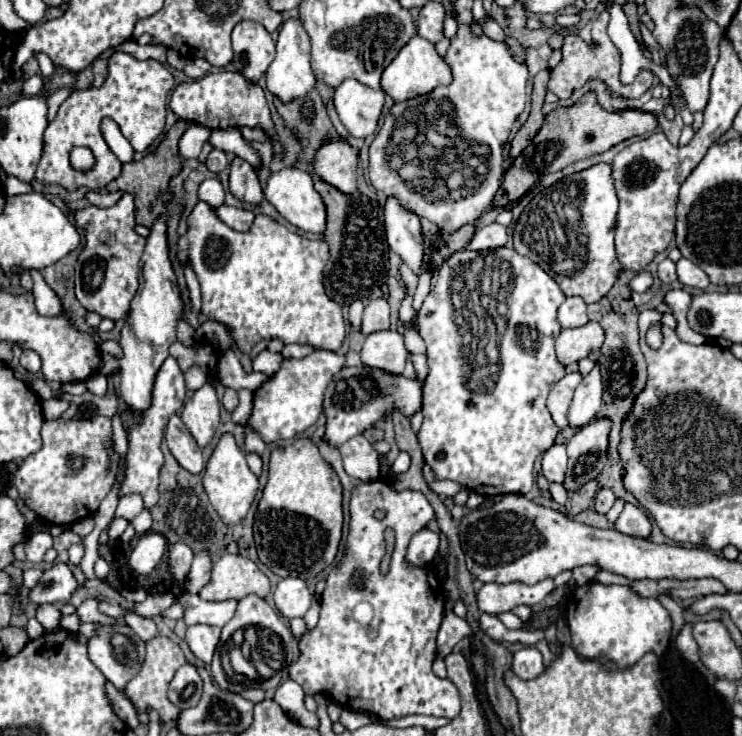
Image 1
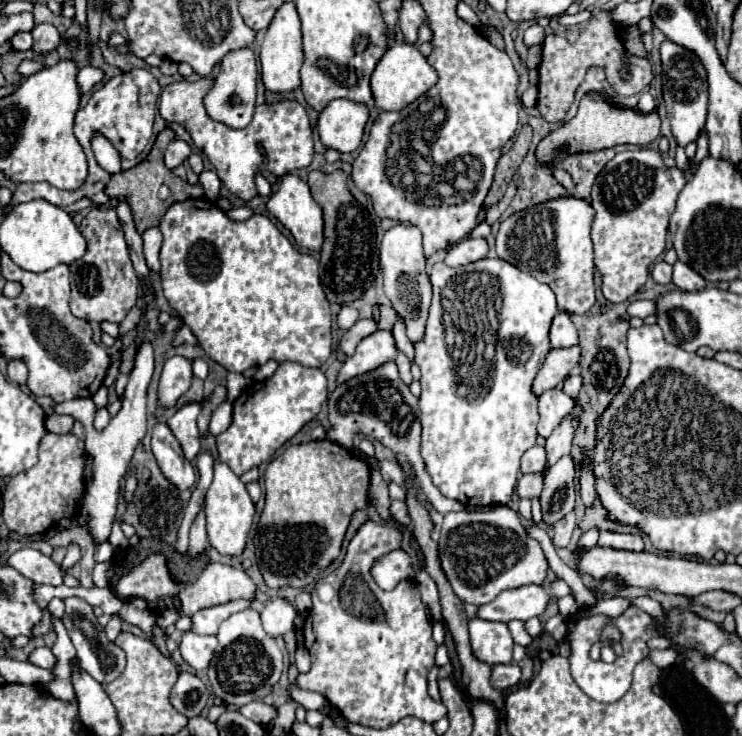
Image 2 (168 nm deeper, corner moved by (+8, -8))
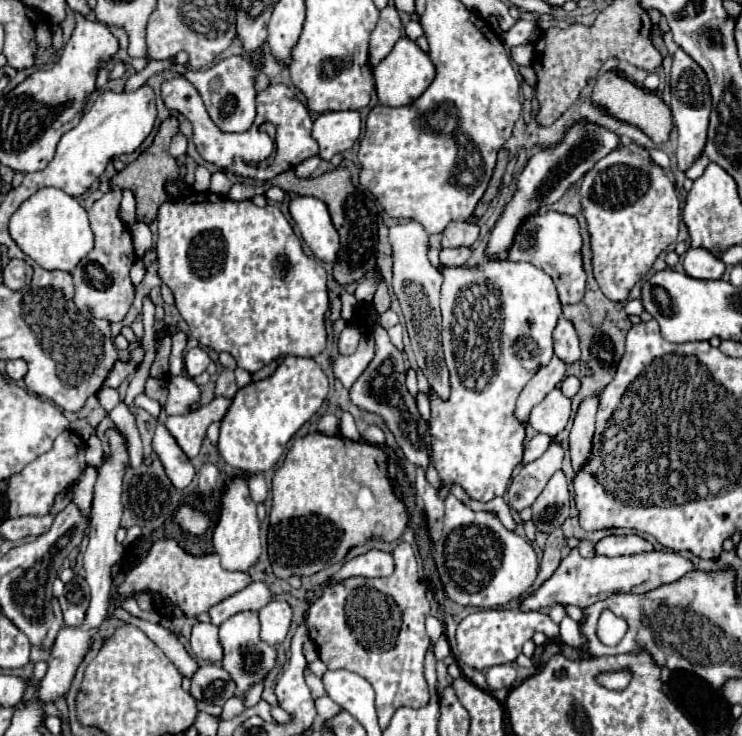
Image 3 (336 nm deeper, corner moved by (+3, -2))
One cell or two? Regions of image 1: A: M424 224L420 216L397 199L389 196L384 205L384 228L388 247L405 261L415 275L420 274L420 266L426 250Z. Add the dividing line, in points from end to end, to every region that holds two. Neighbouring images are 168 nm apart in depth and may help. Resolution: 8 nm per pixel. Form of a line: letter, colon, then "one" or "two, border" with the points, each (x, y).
A: one

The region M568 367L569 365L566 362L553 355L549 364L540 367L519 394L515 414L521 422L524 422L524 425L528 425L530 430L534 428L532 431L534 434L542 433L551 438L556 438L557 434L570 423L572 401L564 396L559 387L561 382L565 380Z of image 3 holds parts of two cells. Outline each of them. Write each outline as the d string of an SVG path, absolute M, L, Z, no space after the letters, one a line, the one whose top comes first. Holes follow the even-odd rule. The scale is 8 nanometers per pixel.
M553 355L549 364L540 367L530 382L526 384L519 394L515 406L515 414L521 422L524 422L524 425L528 423L528 416L532 408L539 404L548 392L561 385L561 382L565 380L568 367L566 362Z
M559 386L546 394L539 404L532 408L528 416L528 428L534 428L534 434L542 433L556 438L570 423L572 401L564 396Z

